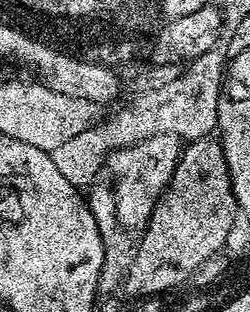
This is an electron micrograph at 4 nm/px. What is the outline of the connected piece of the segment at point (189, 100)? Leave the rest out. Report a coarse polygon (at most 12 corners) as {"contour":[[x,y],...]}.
{"contour":[[212,46],[171,84],[51,151],[85,188],[110,154],[160,134],[217,130],[226,51]]}

